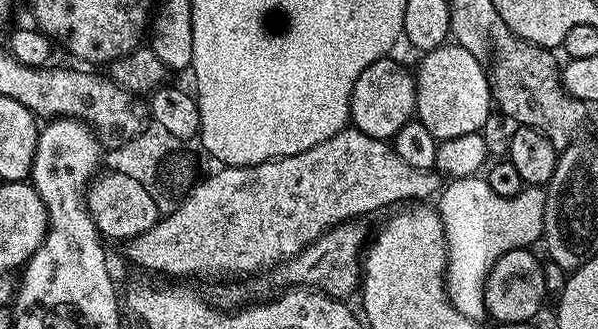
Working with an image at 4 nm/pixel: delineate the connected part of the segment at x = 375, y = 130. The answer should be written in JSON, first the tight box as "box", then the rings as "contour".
{"box":[350,57,416,140],"contour":[[[385,57],[372,61],[363,69],[360,77],[356,77],[356,85],[352,85],[350,94],[350,123],[359,131],[368,133],[368,137],[393,140],[394,134],[416,115],[415,76],[410,75],[393,57]]]}

